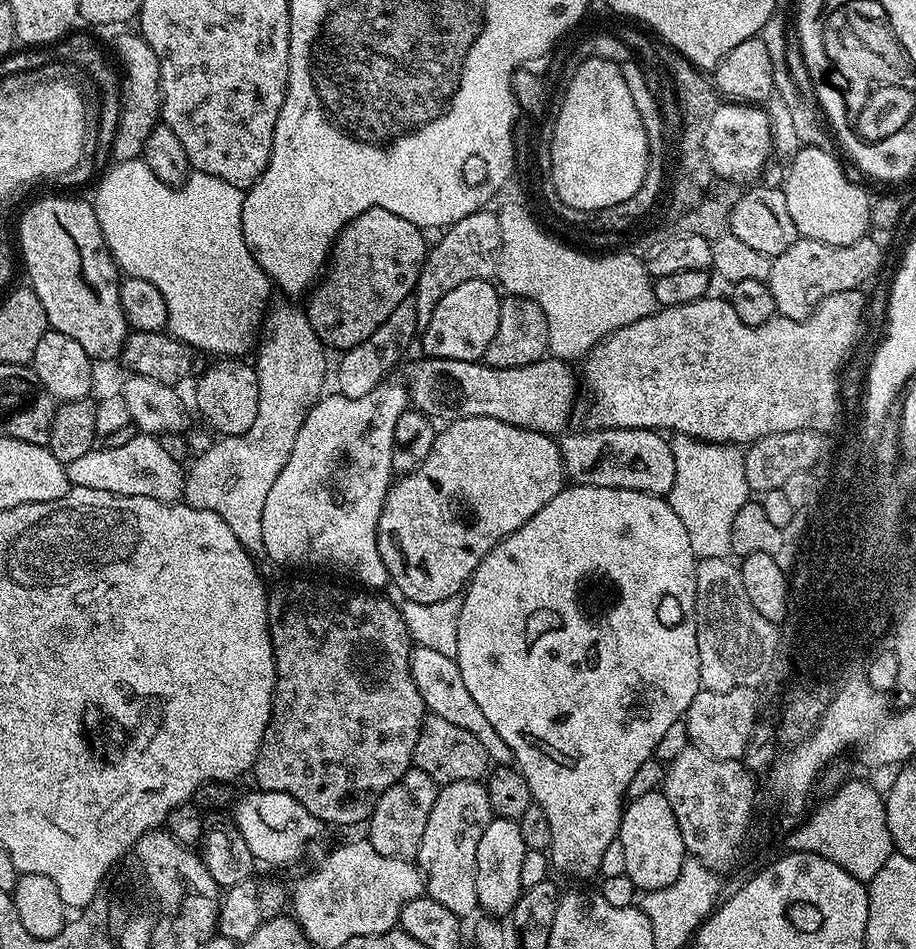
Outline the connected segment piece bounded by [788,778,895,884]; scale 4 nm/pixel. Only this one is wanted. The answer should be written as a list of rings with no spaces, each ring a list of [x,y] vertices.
[[[865,779],[850,780],[844,783],[832,796],[822,801],[811,811],[810,821],[807,820],[794,831],[788,841],[789,852],[817,853],[822,857],[842,866],[851,877],[867,884],[875,874],[886,864],[887,858],[895,852],[893,835],[890,834],[889,824],[886,822],[885,799],[874,790]]]

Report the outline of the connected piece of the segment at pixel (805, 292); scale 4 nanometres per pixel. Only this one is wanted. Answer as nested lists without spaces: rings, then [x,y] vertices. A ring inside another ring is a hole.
[[[798,238],[790,250],[772,257],[767,283],[774,296],[777,313],[786,320],[807,320],[830,294],[863,289],[884,260],[880,244],[873,238],[850,242],[850,246],[830,246],[826,242]]]

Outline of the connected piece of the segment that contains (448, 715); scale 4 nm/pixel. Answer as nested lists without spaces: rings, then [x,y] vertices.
[[[413,647],[410,658],[410,670],[414,684],[418,686],[418,694],[422,694],[425,709],[438,718],[446,718],[446,722],[454,722],[454,726],[462,726],[462,730],[470,730],[478,742],[482,742],[482,750],[486,750],[489,761],[496,766],[508,766],[513,763],[512,751],[506,742],[502,742],[494,726],[486,722],[482,710],[478,710],[478,702],[466,690],[466,682],[462,682],[462,670],[458,670],[455,659],[446,654],[438,654],[438,650],[426,650]]]

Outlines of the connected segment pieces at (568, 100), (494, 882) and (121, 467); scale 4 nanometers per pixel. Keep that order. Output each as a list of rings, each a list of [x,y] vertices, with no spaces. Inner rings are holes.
[[[590,58],[582,62],[569,82],[565,97],[555,109],[556,121],[552,124],[552,148],[548,160],[552,163],[550,183],[562,204],[578,211],[603,212],[605,208],[626,202],[638,186],[642,186],[644,171],[648,165],[648,139],[634,107],[634,97],[622,78],[619,64],[604,58]]]
[[[495,817],[480,838],[476,858],[477,902],[481,909],[492,918],[507,917],[514,910],[520,893],[524,891],[521,867],[527,848],[522,838],[521,828],[515,820]]]
[[[139,433],[124,446],[106,449],[93,446],[82,458],[67,464],[69,485],[90,490],[110,490],[114,494],[145,496],[176,502],[184,494],[185,469],[181,461],[166,454],[163,443],[149,433]],[[181,467],[181,468],[180,468]]]

